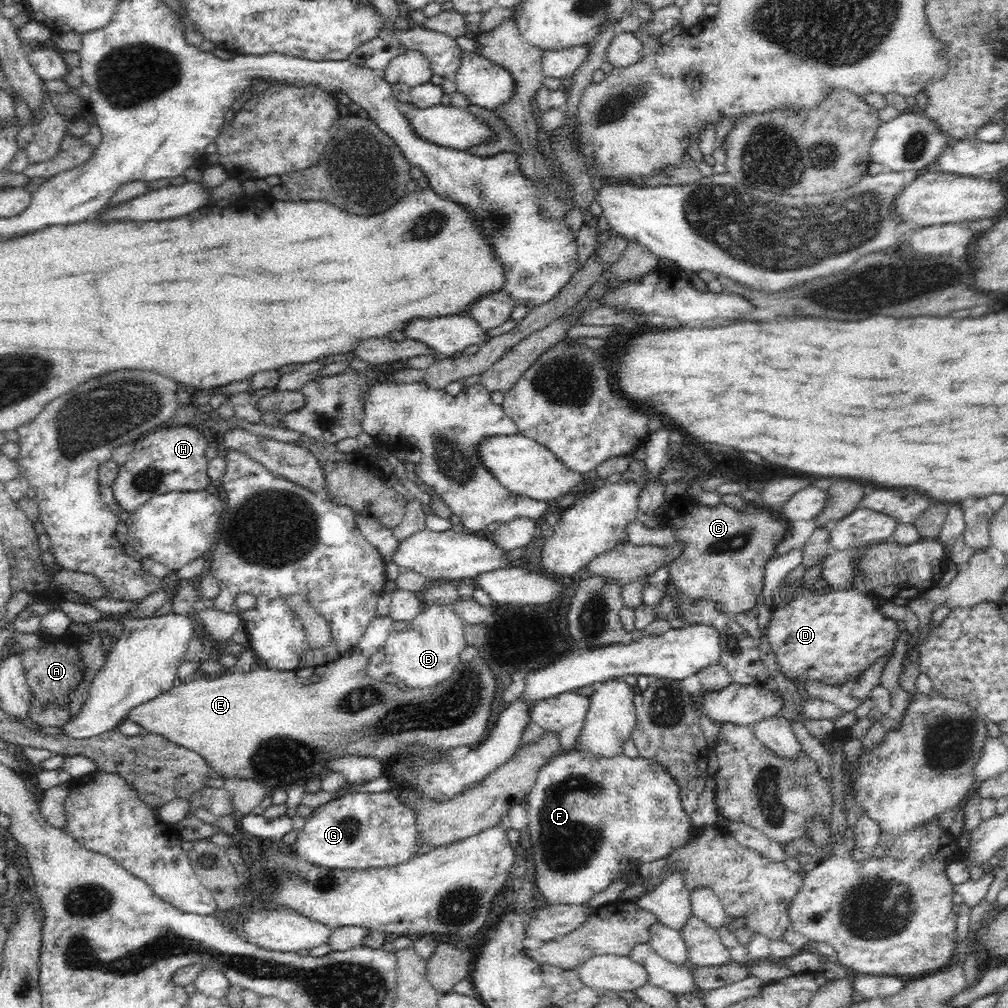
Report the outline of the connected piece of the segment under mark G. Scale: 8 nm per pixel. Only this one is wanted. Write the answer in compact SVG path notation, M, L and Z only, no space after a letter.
M390 789L379 793L353 793L326 802L313 809L299 830L295 844L296 853L309 863L333 869L390 868L418 855L418 827L416 808L406 806Z

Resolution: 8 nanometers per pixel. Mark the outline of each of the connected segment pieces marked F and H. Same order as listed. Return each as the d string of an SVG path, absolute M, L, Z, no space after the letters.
M565 751L562 754L556 754L553 758L538 772L533 787L530 789L528 796L524 800L525 808L528 815L528 832L532 839L532 848L535 860L537 887L544 898L544 903L549 905L560 904L585 904L590 897L596 893L606 890L610 883L617 880L618 875L630 866L630 864L654 862L664 858L673 852L674 849L685 844L687 836L695 831L695 827L691 826L690 814L684 812L678 783L672 779L670 773L658 763L652 763L642 756L638 758L627 758L626 755L613 756L612 759L604 759L604 756L595 756L595 754L580 754L579 752Z
M167 425L136 440L130 460L119 465L116 480L111 486L113 498L121 510L131 513L154 495L174 491L198 492L213 484L207 473L210 458L205 455L206 433L192 426Z

